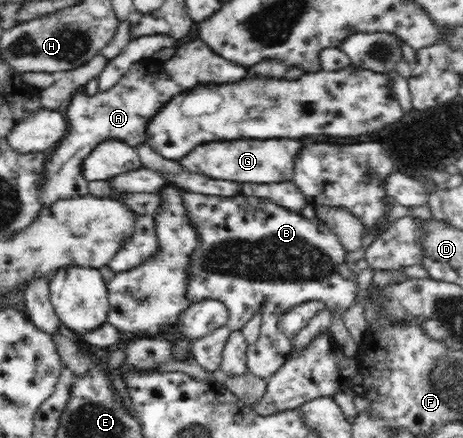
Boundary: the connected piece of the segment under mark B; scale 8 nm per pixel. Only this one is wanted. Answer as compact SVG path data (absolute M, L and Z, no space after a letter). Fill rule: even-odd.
M188 192L188 199L183 199L183 203L188 203L188 211L192 211L192 219L196 219L196 232L200 231L200 247L194 250L192 254L192 287L188 287L188 295L192 295L192 304L204 301L204 300L216 300L223 303L228 310L228 321L219 327L214 332L208 333L208 335L191 341L191 355L193 359L198 362L198 365L203 368L207 373L214 373L221 367L221 355L223 354L223 347L227 342L228 336L232 331L241 330L245 323L248 323L256 314L260 314L262 318L260 325L260 337L258 341L248 347L247 352L247 373L250 373L258 378L267 378L272 376L274 372L280 369L281 365L290 357L289 352L292 351L293 346L290 345L291 340L288 336L285 336L278 330L278 319L286 313L291 307L306 303L307 301L318 301L325 305L327 310L334 315L340 310L346 311L350 307L356 304L356 298L358 295L358 283L356 282L358 276L358 270L354 267L354 264L350 264L346 259L346 248L342 245L342 242L338 240L338 236L331 231L331 229L325 224L324 221L318 219L316 216L313 218L305 218L301 213L290 211L285 207L280 207L275 203L272 203L268 199L262 199L256 196L246 196L242 193L232 197L220 197L213 195L202 195L197 193Z

